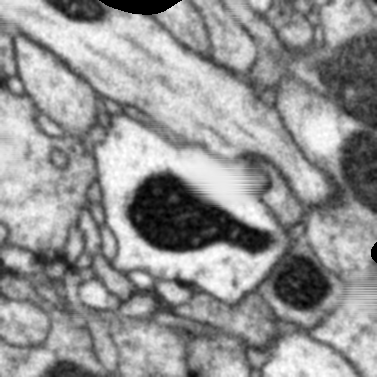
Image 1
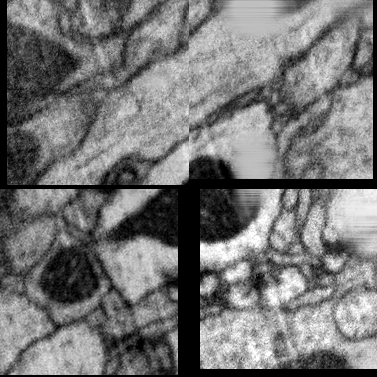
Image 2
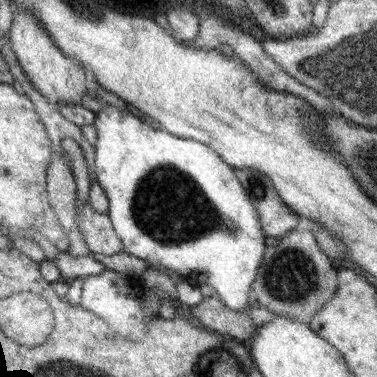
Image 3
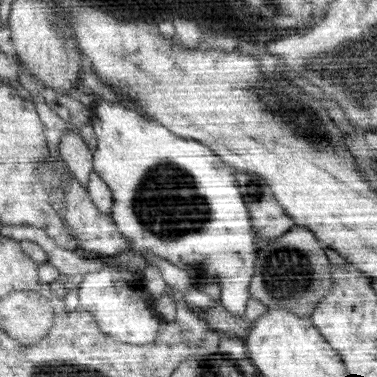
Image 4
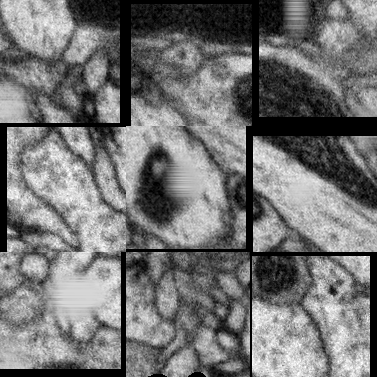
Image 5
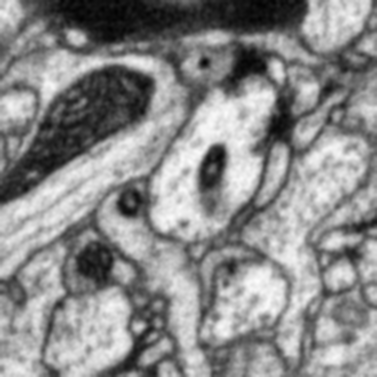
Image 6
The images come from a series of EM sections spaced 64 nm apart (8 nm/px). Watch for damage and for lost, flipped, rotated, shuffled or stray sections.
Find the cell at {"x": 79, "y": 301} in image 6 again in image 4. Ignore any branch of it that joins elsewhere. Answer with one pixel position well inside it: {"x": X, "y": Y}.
{"x": 294, "y": 361}

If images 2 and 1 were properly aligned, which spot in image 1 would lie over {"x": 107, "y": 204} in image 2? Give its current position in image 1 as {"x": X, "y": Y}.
{"x": 258, "y": 206}

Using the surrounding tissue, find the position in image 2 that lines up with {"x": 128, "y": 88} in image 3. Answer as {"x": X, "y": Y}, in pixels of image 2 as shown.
{"x": 243, "y": 78}

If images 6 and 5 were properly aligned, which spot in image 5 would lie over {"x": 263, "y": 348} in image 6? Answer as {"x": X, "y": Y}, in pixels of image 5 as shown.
{"x": 107, "y": 340}

